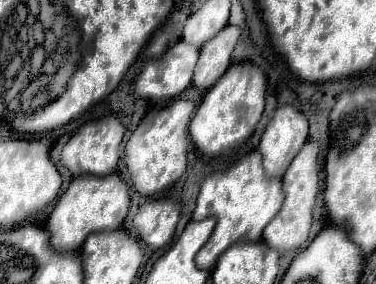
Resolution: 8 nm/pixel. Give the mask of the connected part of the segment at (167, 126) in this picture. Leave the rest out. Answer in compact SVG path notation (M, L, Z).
M176 99L166 107L156 107L146 113L136 131L126 143L126 165L130 169L132 183L140 195L152 197L166 187L174 185L186 171L186 153L190 145L188 125L196 111L192 99Z

